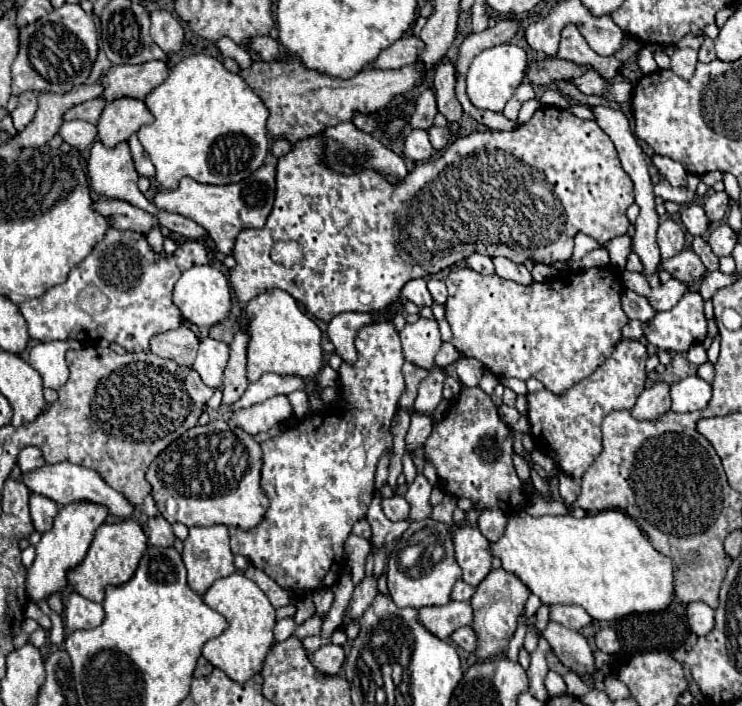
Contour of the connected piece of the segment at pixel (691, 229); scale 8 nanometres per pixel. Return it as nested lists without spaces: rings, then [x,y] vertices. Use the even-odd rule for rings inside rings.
[[[691,204],[691,206],[683,208],[679,218],[681,218],[683,228],[693,236],[703,236],[709,230],[709,220],[705,218],[703,206],[699,206],[699,204]]]

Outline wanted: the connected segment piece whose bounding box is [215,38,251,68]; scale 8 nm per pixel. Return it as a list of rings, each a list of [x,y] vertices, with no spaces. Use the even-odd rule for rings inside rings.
[[[221,38],[221,40],[215,40],[215,46],[219,48],[219,52],[221,52],[223,56],[231,56],[231,58],[235,58],[235,60],[241,64],[241,68],[249,68],[249,64],[251,64],[251,56],[249,56],[239,44],[235,44],[233,40],[229,40],[229,38]]]

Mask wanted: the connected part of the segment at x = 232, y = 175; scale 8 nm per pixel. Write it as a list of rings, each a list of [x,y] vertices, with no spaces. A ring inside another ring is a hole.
[[[193,54],[183,58],[171,68],[165,82],[159,84],[151,94],[147,94],[145,106],[155,116],[155,122],[143,126],[137,136],[157,170],[157,182],[165,190],[175,190],[183,176],[189,176],[201,184],[241,182],[249,178],[267,158],[269,140],[265,122],[269,110],[265,108],[261,98],[247,86],[247,82],[241,76],[227,72],[217,58],[205,54]]]

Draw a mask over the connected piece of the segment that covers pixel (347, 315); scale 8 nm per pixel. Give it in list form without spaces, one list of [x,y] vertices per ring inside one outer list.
[[[343,312],[337,314],[329,326],[327,326],[327,336],[335,346],[335,352],[345,360],[345,362],[355,362],[357,352],[353,346],[355,332],[371,322],[371,314],[359,314],[359,312]]]

